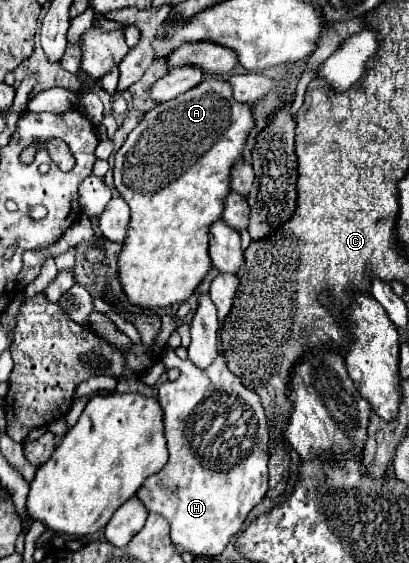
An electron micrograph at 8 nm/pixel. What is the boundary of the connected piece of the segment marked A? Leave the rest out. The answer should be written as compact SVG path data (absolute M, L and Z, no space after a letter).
M206 79L202 83L198 83L194 89L190 89L188 93L180 95L178 99L172 99L170 103L158 103L154 105L144 119L138 123L138 127L134 127L128 135L128 139L124 141L124 145L116 151L116 163L114 163L114 187L118 189L118 193L122 195L122 199L128 203L130 207L130 223L126 229L126 239L122 243L122 251L118 253L118 279L122 285L122 291L126 295L126 299L140 307L140 309L156 309L156 307L172 307L176 303L182 303L184 299L188 299L194 289L200 285L200 281L206 277L208 269L212 267L210 263L210 255L208 255L208 243L210 243L210 223L214 223L216 219L222 217L222 199L228 195L230 191L230 167L242 159L242 149L246 143L246 137L250 133L250 129L254 127L254 113L252 107L246 103L238 103L234 101L234 97L230 95L230 85L226 81L220 79Z

